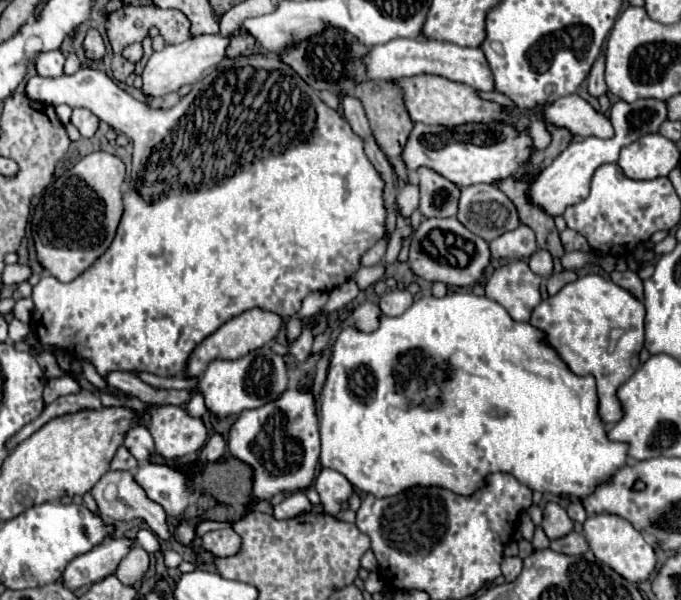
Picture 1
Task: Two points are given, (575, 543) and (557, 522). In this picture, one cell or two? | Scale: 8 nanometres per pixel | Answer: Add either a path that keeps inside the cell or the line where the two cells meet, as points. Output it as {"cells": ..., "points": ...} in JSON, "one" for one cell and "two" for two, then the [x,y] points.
{"cells":"two","points":[[550,541],[556,540],[557,538],[562,538],[563,536],[566,536],[567,534],[569,534],[569,532],[572,532],[574,530]]}

